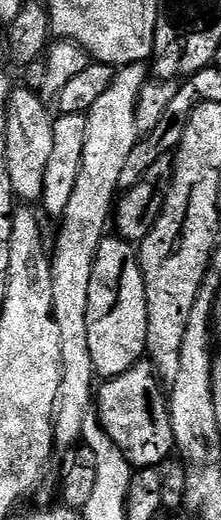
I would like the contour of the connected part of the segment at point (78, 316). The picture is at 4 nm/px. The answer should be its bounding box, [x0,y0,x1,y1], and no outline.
[51,63,147,449]

